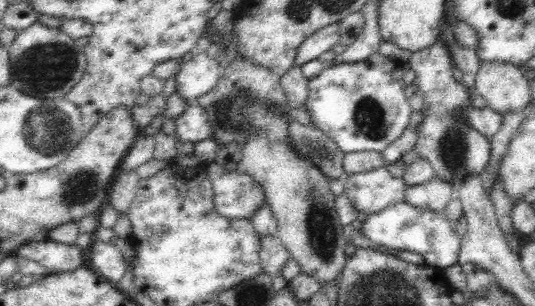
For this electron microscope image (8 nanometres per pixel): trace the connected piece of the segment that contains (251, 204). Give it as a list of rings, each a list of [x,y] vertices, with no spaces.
[[[212,160],[207,173],[212,179],[214,207],[218,214],[229,219],[248,220],[267,204],[260,183],[244,171],[230,171]]]

